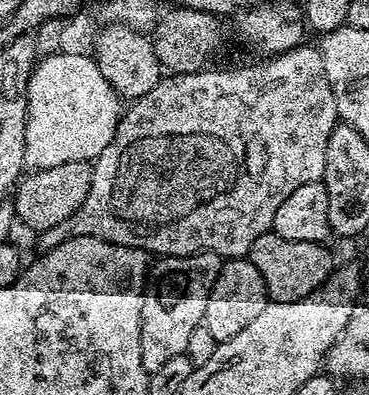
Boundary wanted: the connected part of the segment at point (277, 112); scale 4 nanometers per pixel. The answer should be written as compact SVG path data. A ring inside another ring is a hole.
M310 43L296 45L286 53L270 56L262 65L249 65L246 69L213 69L206 67L201 72L191 74L169 73L162 76L161 81L147 95L136 98L129 110L120 114L117 131L111 143L103 147L103 151L92 162L93 178L91 191L87 191L87 199L63 223L44 230L40 234L42 250L53 249L72 237L98 237L123 247L135 247L150 255L163 257L189 257L193 253L214 253L222 259L248 258L251 247L259 235L270 232L273 228L275 211L291 195L291 191L303 187L303 183L321 181L325 175L327 163L327 139L331 139L331 131L339 123L339 97L333 94L334 82L329 80L329 70L325 67L325 55L320 48Z

